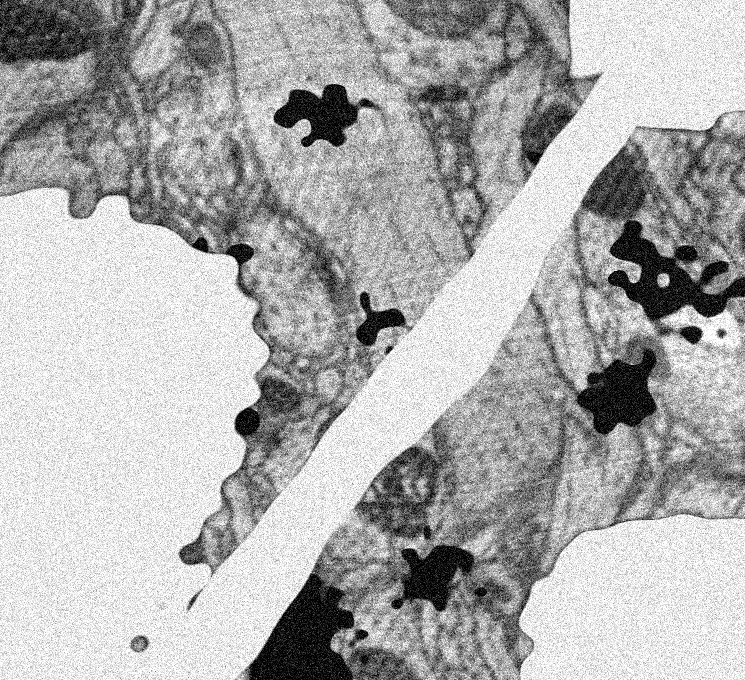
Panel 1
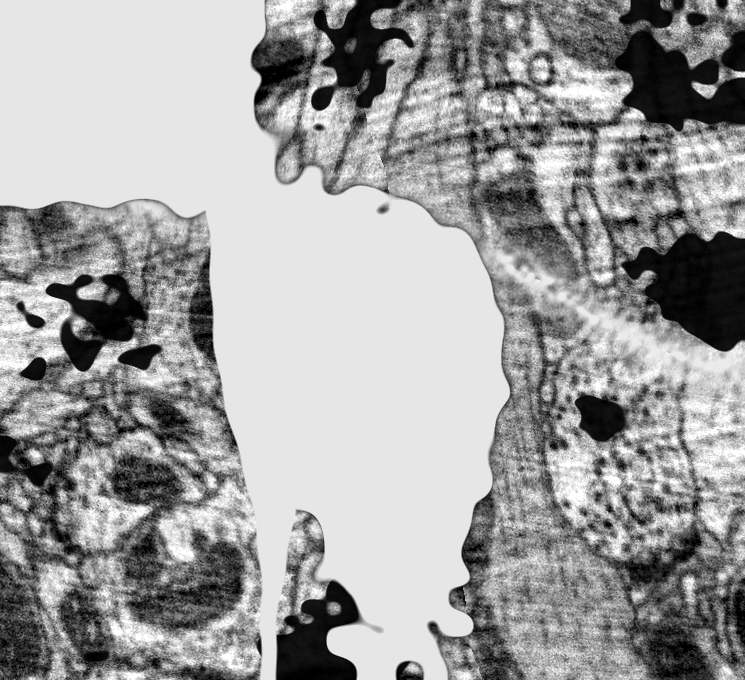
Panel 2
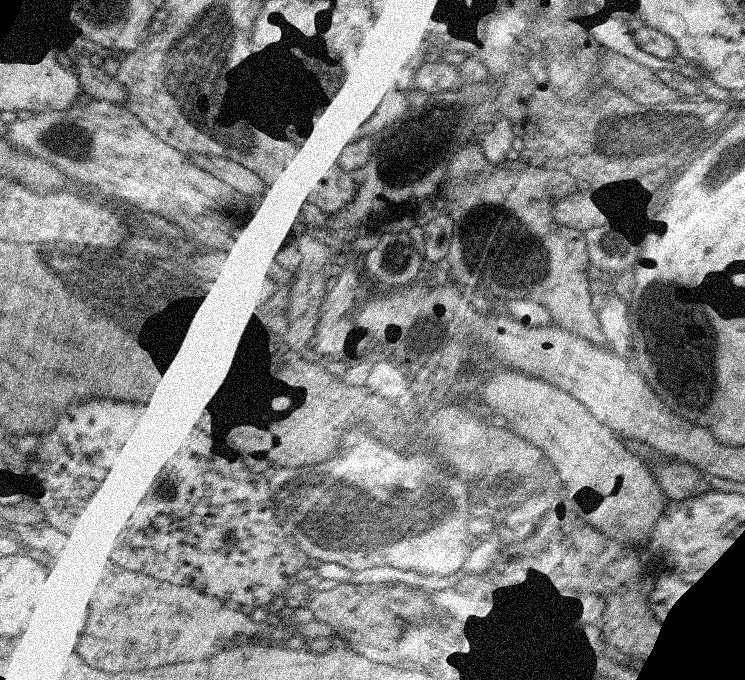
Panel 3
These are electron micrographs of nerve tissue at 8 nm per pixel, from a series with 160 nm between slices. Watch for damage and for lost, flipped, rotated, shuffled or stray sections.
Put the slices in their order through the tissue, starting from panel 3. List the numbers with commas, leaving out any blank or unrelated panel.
3, 2, 1

